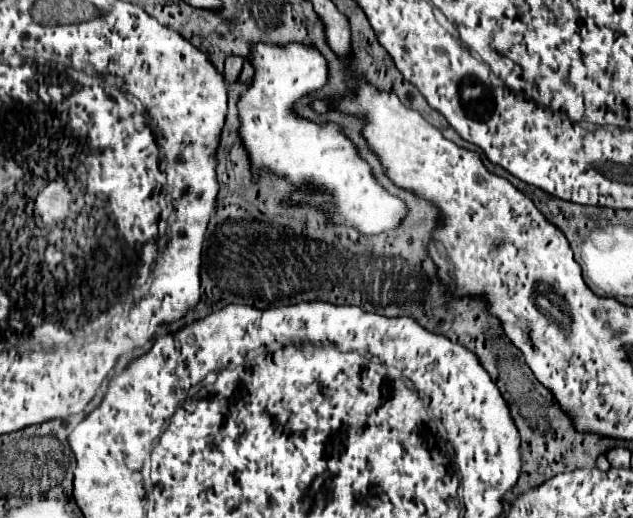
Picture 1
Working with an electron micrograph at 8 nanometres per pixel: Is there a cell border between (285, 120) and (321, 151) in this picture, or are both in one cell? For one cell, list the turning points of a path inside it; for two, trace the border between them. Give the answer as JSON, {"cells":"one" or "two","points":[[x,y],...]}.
{"cells":"one","points":[[301,140]]}

